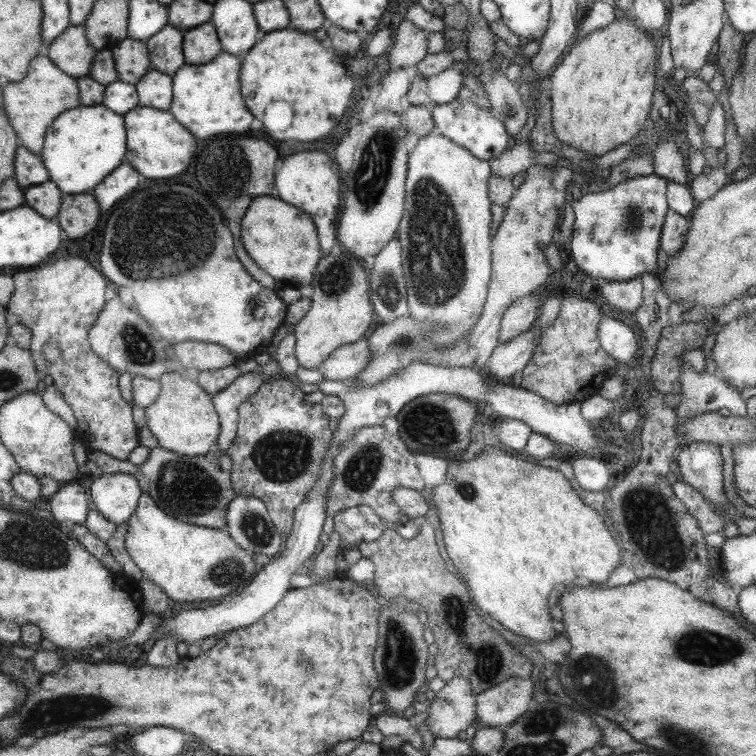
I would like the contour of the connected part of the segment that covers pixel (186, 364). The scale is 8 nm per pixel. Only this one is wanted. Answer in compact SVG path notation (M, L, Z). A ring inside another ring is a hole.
M185 341L172 345L183 368L212 371L233 365L234 356L225 347L213 343Z

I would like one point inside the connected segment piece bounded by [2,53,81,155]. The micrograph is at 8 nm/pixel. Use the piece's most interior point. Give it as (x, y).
(33, 103)

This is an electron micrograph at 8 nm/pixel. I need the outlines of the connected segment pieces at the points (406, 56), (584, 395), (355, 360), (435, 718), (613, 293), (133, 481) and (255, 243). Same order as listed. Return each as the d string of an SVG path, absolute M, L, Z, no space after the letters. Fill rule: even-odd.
M395 20L393 39L386 53L391 69L416 66L427 55L427 32L409 20Z
M562 298L557 318L540 329L538 344L532 357L522 368L520 388L555 405L581 403L595 395L601 382L615 374L616 360L607 356L598 339L601 320L595 303Z
M357 340L336 348L319 366L325 380L351 379L368 363L369 353L366 340Z
M464 678L447 681L428 705L424 724L435 737L456 739L459 732L475 723L475 695Z
M639 277L622 281L600 280L601 300L623 312L632 312L639 308L642 301L642 284Z
M97 474L89 487L89 498L96 511L115 526L134 514L142 493L137 478L129 474Z
M269 196L255 198L255 204L251 204L247 216L243 218L241 242L251 260L276 280L277 287L299 289L314 279L311 274L317 270L320 245L317 244L315 228L305 212L286 204L286 201Z

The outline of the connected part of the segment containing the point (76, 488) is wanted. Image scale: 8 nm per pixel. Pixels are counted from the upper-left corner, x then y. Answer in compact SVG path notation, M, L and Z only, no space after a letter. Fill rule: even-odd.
M64 482L47 501L55 520L70 520L74 525L83 525L87 514L87 498L78 482Z

